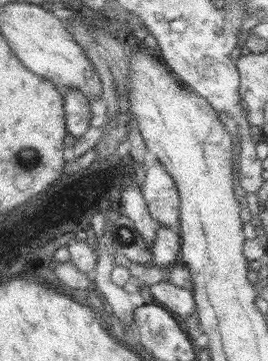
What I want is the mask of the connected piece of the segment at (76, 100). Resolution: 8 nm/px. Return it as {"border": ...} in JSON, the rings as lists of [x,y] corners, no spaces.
{"border":[[[65,90],[62,93],[67,133],[78,139],[89,129],[91,101],[76,90]]]}

